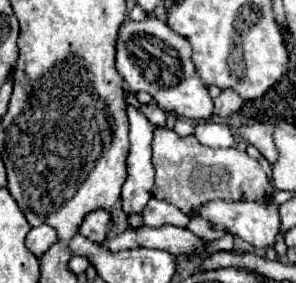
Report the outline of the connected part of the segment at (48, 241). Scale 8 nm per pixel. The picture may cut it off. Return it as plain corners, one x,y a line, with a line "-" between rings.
49,225
31,227
29,233
27,233
27,237
25,237
25,245
29,247
29,251
31,251
37,259
41,259
43,253
45,253
47,249
51,249
55,243
57,243
57,233
55,233
55,229
49,227

